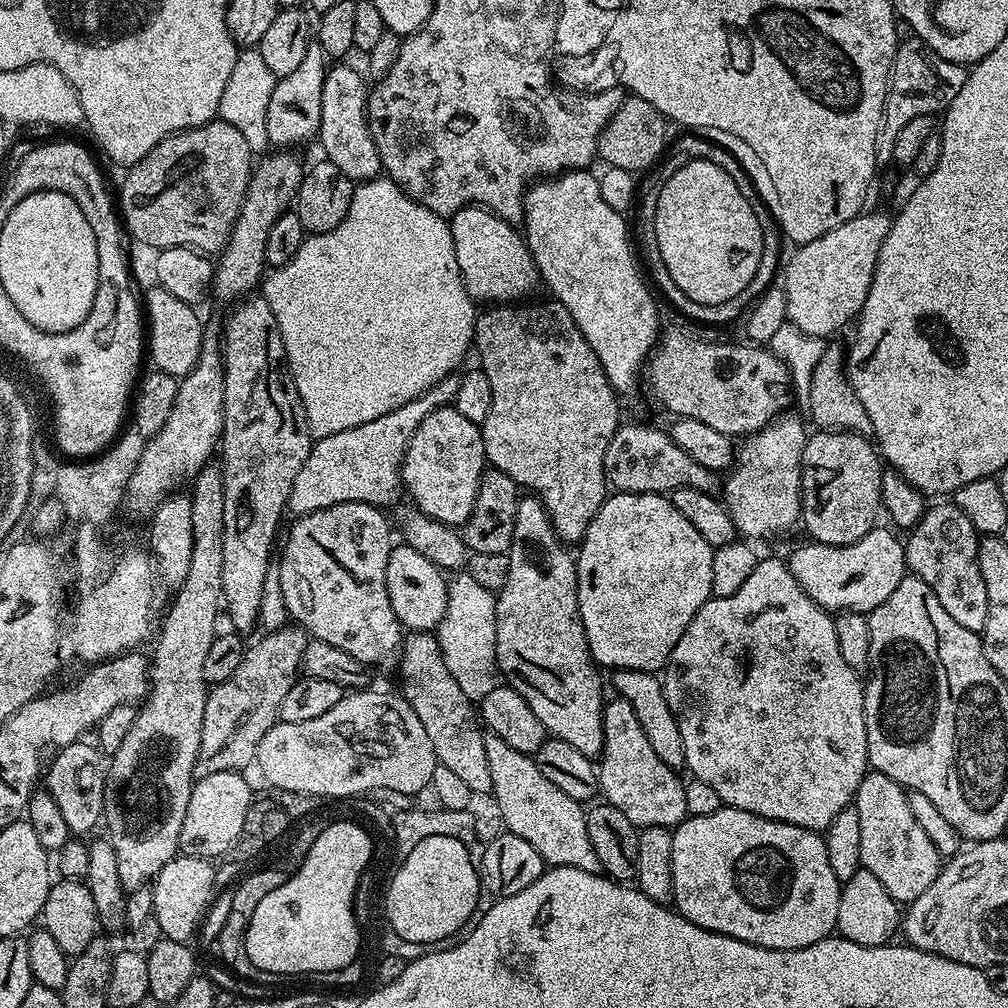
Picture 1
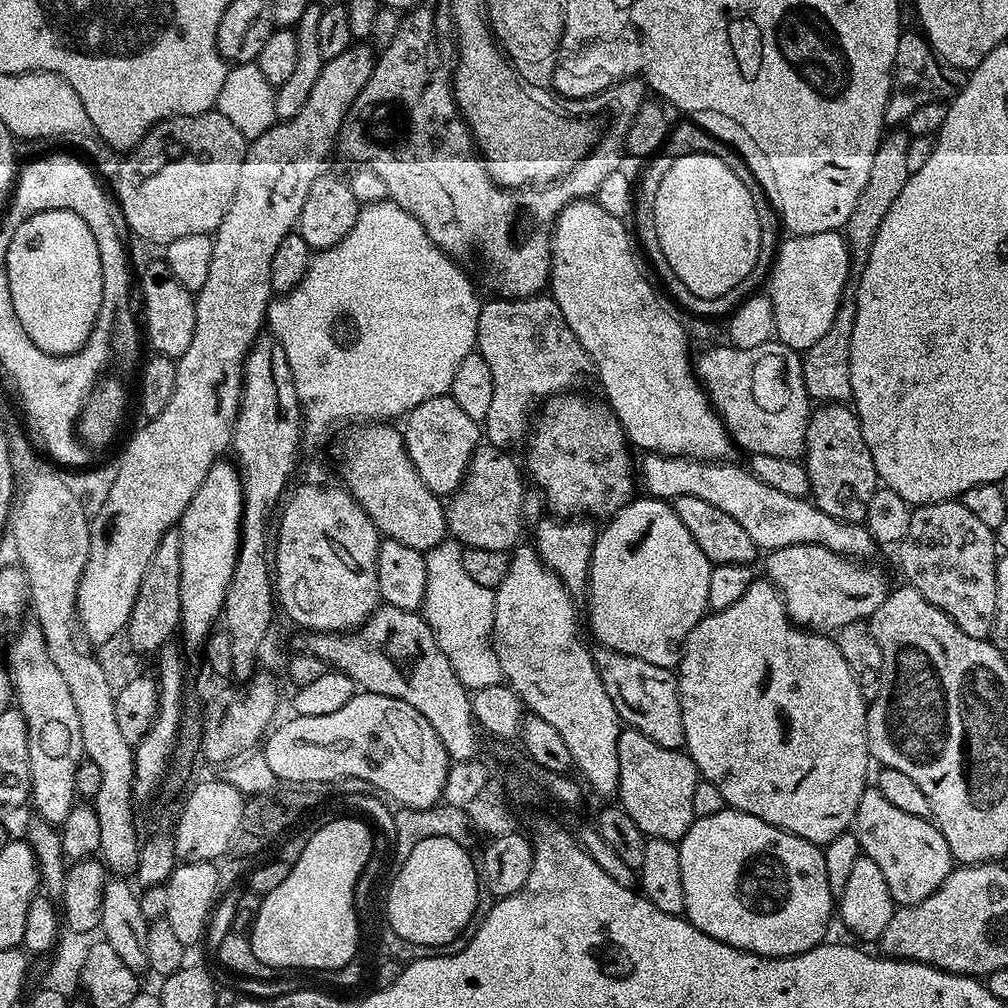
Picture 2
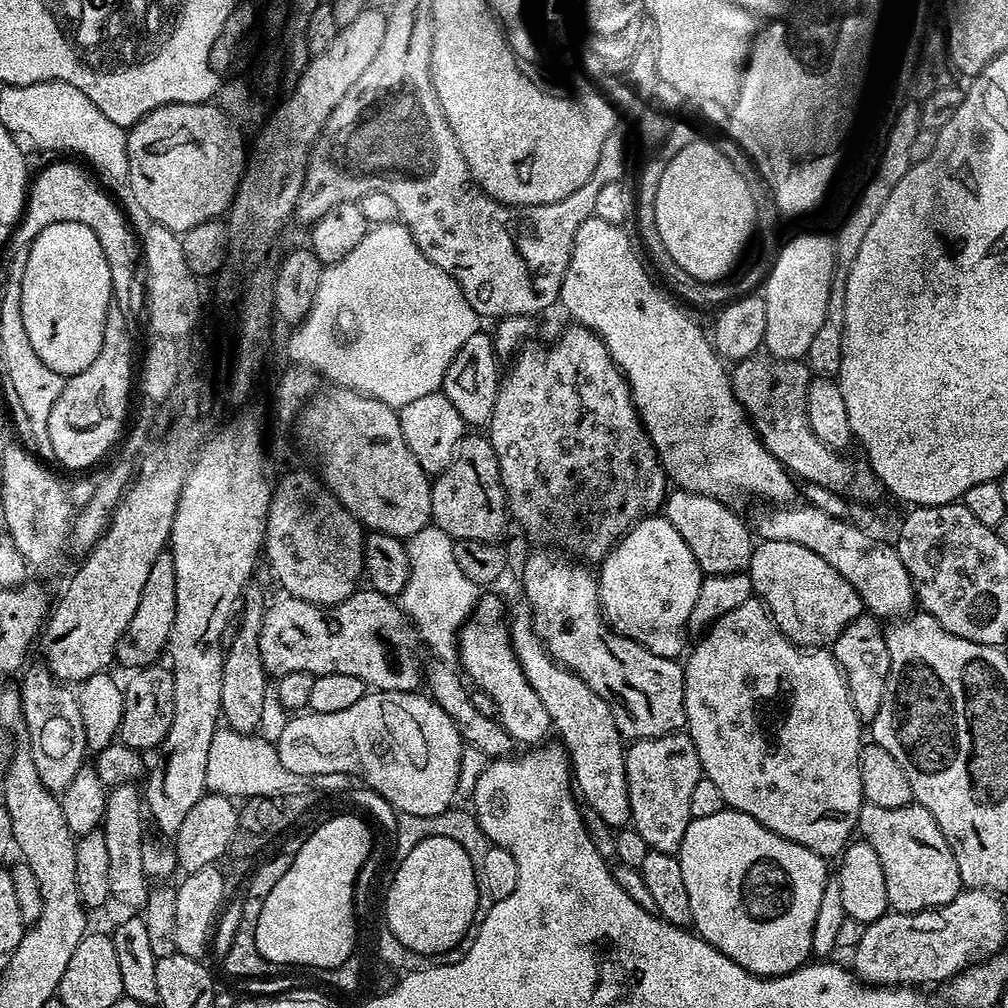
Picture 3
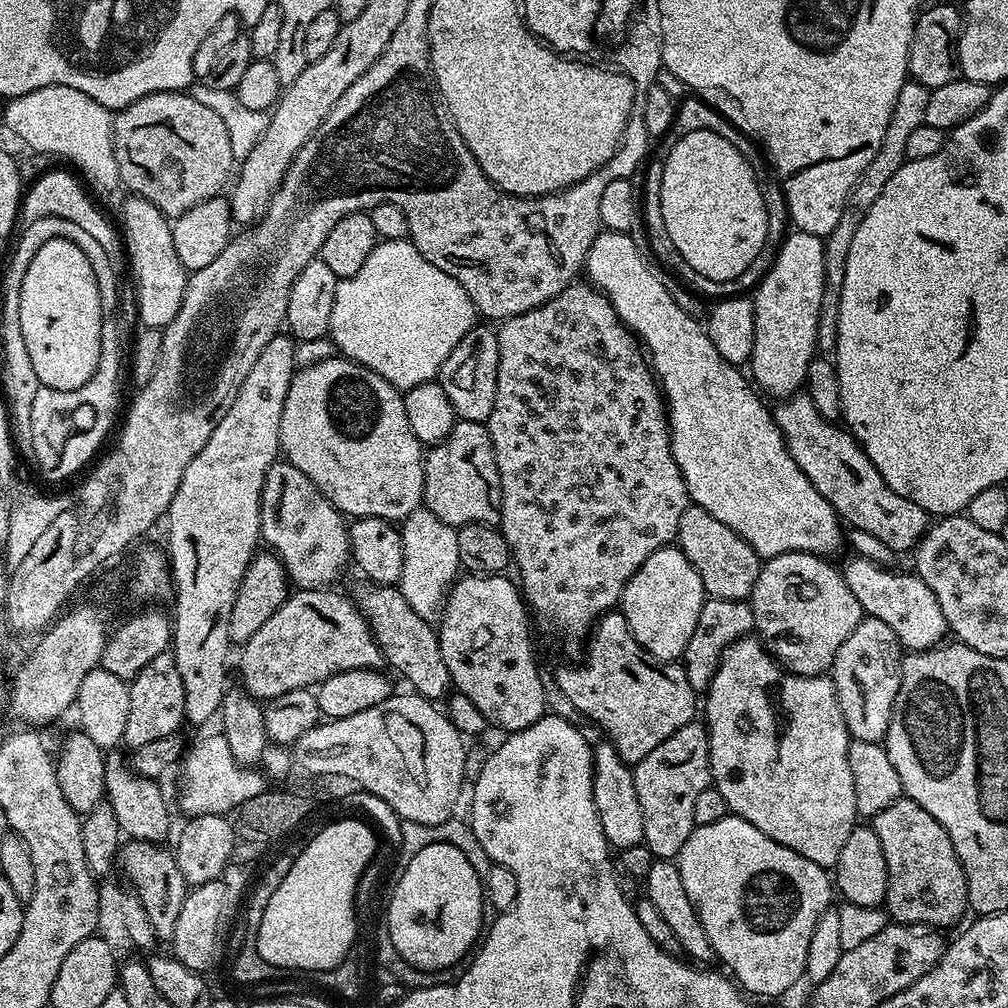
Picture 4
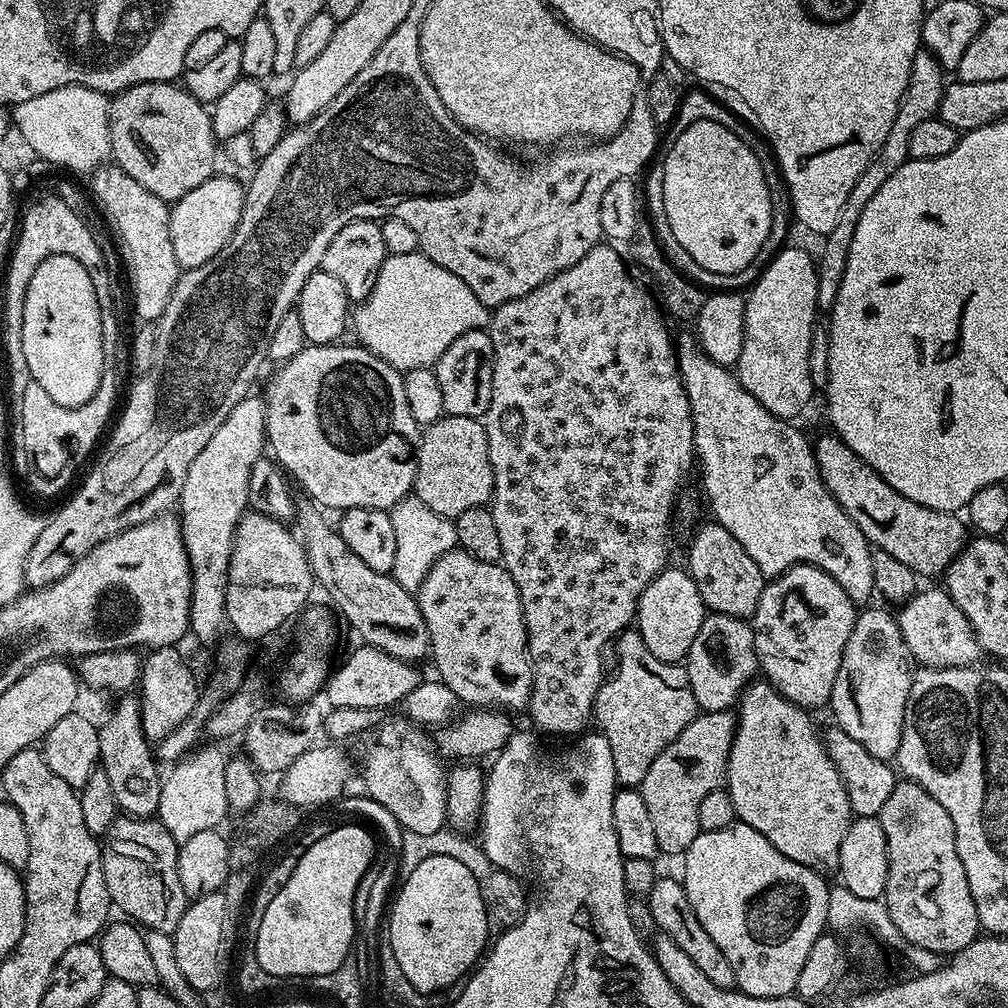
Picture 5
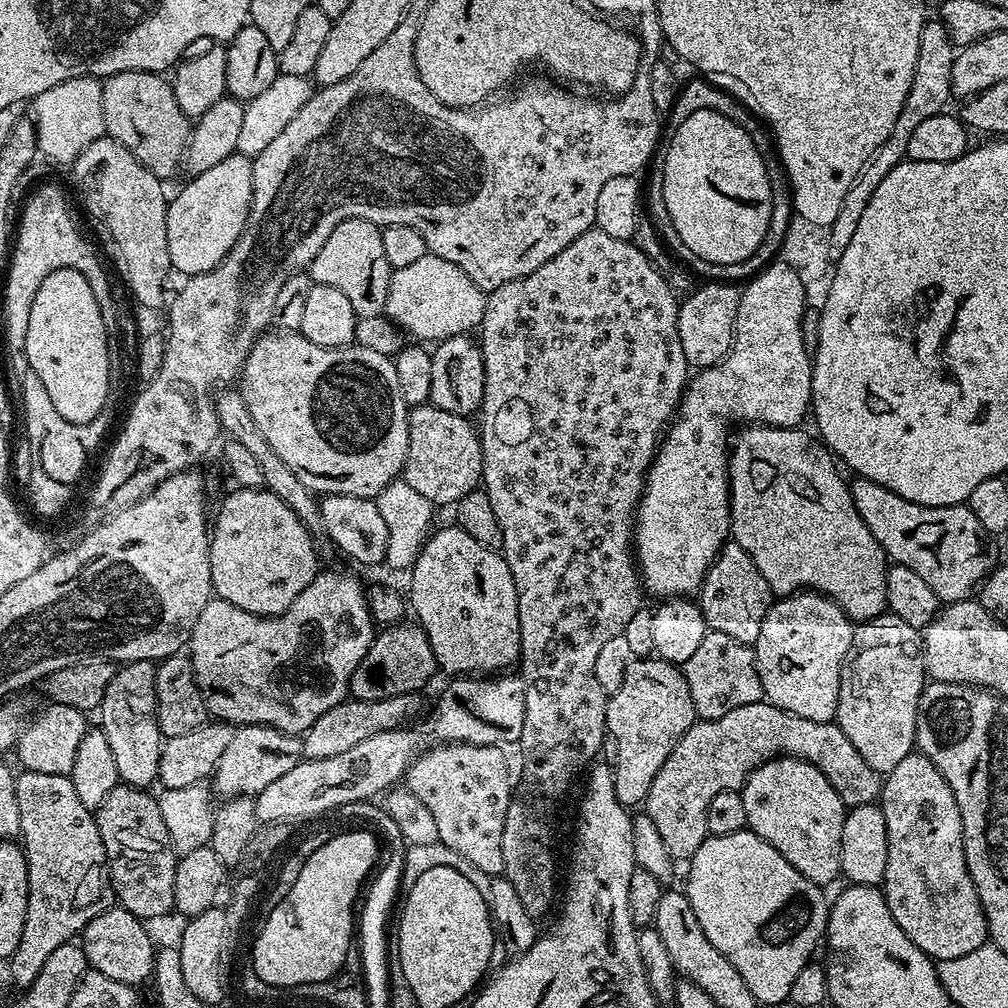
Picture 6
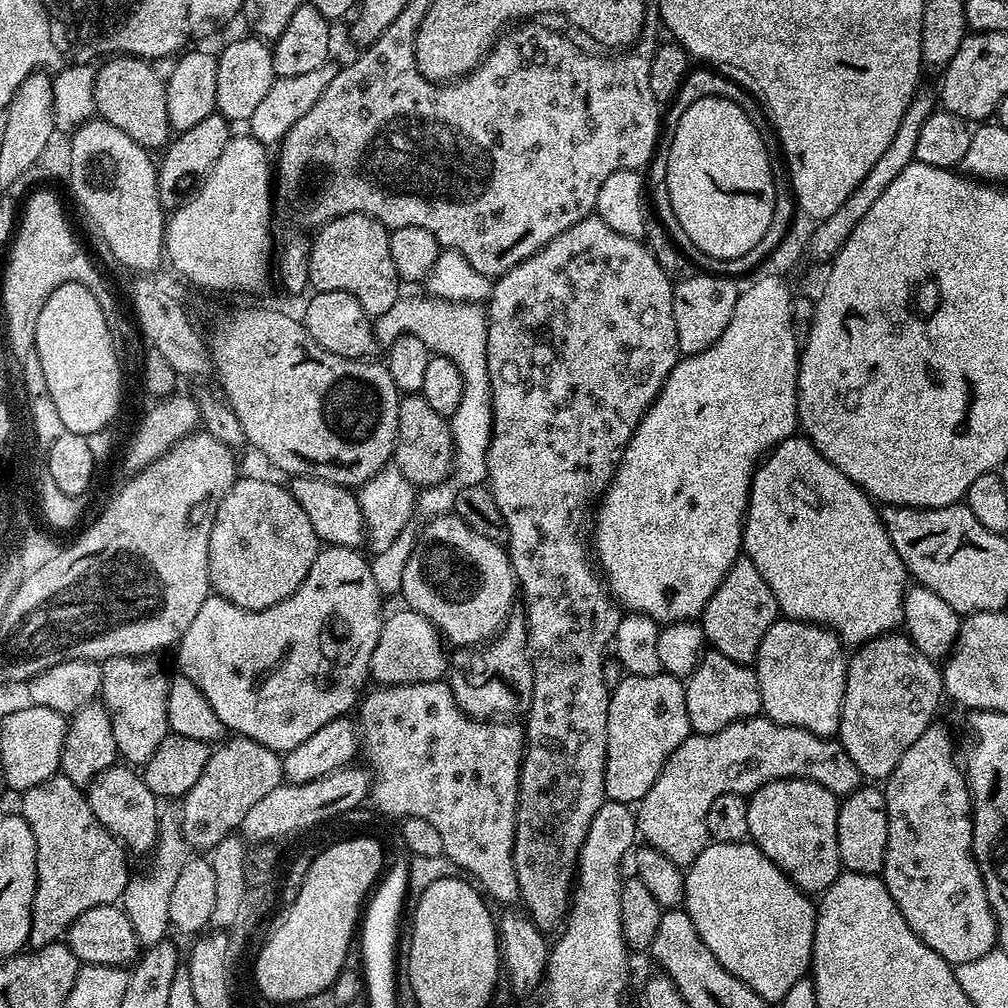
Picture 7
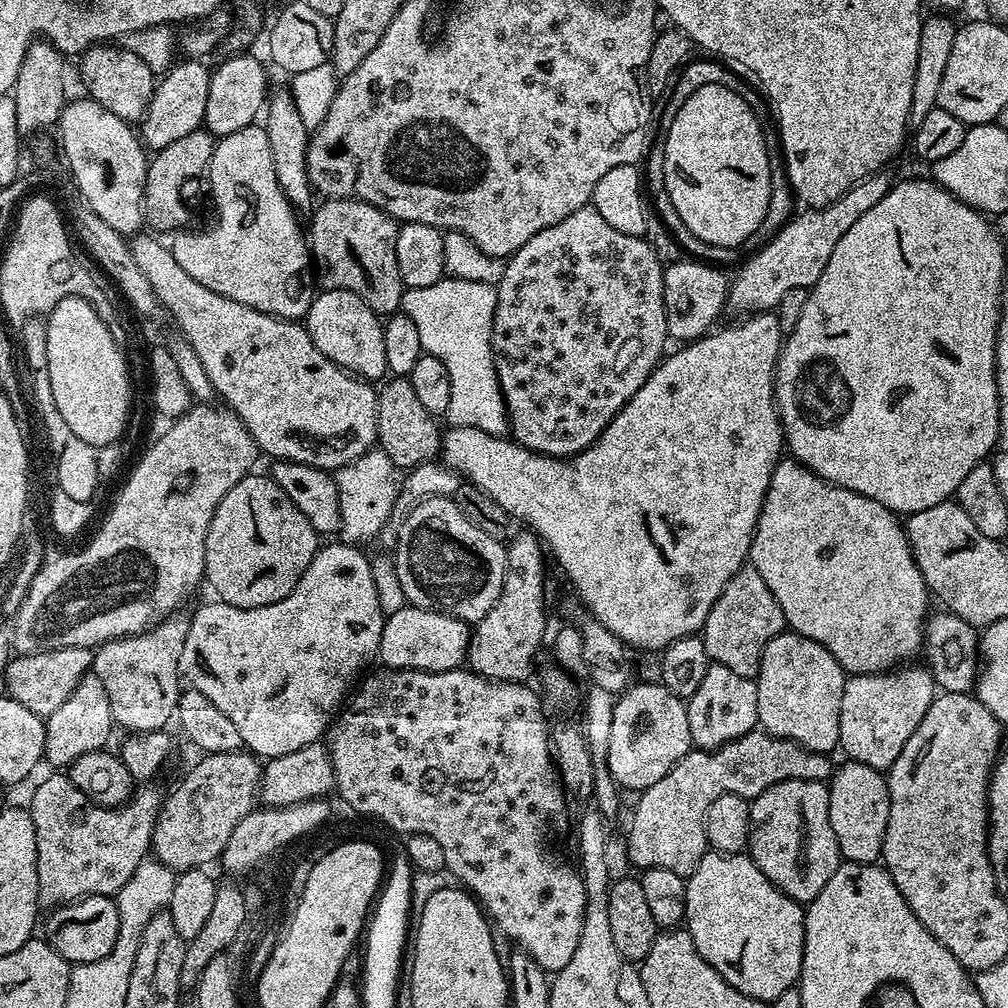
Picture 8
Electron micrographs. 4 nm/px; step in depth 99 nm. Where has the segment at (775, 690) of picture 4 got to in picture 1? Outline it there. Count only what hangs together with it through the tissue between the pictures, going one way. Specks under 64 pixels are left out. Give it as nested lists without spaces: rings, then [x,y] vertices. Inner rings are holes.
[[[757,559],[754,570],[750,573],[750,578],[746,578],[746,582],[742,582],[742,586],[738,586],[738,590],[734,590],[734,594],[730,594],[729,596],[713,596],[711,600],[704,603],[702,610],[698,610],[698,614],[694,614],[690,626],[686,626],[686,634],[682,634],[682,638],[678,638],[678,646],[674,646],[674,650],[670,654],[667,665],[663,669],[662,683],[664,693],[666,694],[666,702],[678,722],[679,732],[682,733],[682,746],[686,750],[684,763],[687,771],[692,771],[691,775],[695,777],[695,779],[706,782],[714,789],[714,791],[718,793],[721,805],[737,808],[738,810],[746,810],[750,814],[758,814],[762,818],[770,818],[771,820],[786,822],[794,826],[802,826],[803,828],[810,829],[811,832],[823,833],[824,829],[830,826],[830,822],[834,822],[834,818],[838,818],[838,814],[842,814],[842,810],[849,807],[849,805],[855,801],[858,786],[862,782],[864,775],[870,771],[868,747],[866,746],[866,722],[864,721],[864,684],[856,671],[850,666],[846,666],[846,658],[842,658],[842,654],[838,650],[838,634],[836,633],[835,619],[830,615],[828,609],[818,607],[806,594],[806,590],[802,590],[798,578],[794,578],[794,574],[790,574],[787,563],[785,563],[783,559]]]

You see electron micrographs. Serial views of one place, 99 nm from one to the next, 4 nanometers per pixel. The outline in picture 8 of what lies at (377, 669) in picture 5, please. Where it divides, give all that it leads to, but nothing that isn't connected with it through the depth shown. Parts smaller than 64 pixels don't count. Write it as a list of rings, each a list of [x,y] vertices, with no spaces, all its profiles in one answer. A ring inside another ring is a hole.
[[[405,606],[385,619],[378,660],[385,668],[445,672],[461,667],[467,661],[469,639],[470,628],[465,621],[445,612]]]

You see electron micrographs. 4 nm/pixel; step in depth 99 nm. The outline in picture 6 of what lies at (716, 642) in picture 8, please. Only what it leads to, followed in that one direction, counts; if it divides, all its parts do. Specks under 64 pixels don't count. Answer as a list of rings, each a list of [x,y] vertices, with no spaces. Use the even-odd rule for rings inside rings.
[[[735,542],[725,543],[721,548],[698,593],[700,612],[709,629],[749,646],[755,645],[758,630],[762,630],[762,618],[766,618],[773,599],[766,578],[758,574],[758,566],[754,566],[750,554]]]

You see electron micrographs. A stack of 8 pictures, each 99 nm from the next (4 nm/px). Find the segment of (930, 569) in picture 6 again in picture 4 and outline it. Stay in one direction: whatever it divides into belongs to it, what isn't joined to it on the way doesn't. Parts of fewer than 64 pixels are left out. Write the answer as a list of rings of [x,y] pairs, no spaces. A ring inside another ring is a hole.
[[[797,394],[781,399],[777,404],[780,405],[774,408],[776,424],[784,435],[790,458],[798,462],[798,470],[810,478],[814,490],[830,502],[841,521],[874,534],[874,538],[886,542],[886,546],[893,548],[897,554],[904,554],[907,548],[908,551],[915,549],[928,531],[929,513],[902,498],[902,494],[894,494],[855,436],[839,423],[822,418],[822,414],[818,414],[818,406],[814,406],[809,396]]]

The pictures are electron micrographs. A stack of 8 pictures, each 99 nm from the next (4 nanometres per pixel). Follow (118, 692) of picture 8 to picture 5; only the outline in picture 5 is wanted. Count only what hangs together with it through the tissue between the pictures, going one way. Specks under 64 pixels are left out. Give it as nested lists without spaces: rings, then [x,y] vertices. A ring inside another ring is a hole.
[[[136,694],[119,697],[116,709],[99,725],[99,767],[110,778],[117,809],[126,816],[152,818],[159,810],[162,772],[154,755],[153,745],[146,738],[140,721],[140,698]]]

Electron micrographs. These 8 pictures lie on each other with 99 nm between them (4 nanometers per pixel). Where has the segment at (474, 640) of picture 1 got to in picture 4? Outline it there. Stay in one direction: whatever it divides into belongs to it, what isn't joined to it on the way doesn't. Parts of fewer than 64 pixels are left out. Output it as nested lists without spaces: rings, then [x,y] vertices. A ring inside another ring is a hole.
[[[423,506],[414,509],[399,525],[399,530],[402,538],[402,574],[398,581],[400,593],[402,598],[406,598],[406,602],[410,604],[410,610],[414,610],[414,614],[418,614],[426,621],[435,621],[441,615],[448,589],[452,587],[461,571],[458,558],[458,534],[455,528],[442,522],[442,518],[438,518],[438,514],[434,514]]]

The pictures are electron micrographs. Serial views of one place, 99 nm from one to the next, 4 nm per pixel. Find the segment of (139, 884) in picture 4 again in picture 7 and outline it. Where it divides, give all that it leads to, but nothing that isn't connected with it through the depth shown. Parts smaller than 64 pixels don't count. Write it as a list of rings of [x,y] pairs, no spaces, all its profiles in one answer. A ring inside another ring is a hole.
[[[117,762],[112,767],[102,770],[102,774],[98,774],[86,786],[86,795],[90,810],[94,810],[94,818],[98,818],[98,822],[102,822],[104,827],[124,845],[129,853],[145,852],[151,853],[156,847],[156,838],[160,835],[160,817],[158,810],[158,798],[146,786],[143,775],[135,767],[125,766],[123,763]]]

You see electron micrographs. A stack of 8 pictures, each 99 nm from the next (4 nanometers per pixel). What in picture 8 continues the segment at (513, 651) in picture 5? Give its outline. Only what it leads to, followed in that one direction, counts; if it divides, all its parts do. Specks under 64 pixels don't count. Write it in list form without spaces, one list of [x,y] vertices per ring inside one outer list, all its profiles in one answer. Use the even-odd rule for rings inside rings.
[[[431,496],[422,502],[414,504],[410,510],[410,514],[406,514],[406,518],[395,531],[396,556],[394,555],[394,563],[396,565],[396,573],[398,574],[398,582],[402,582],[404,599],[411,607],[429,608],[435,612],[445,612],[446,615],[453,616],[465,622],[479,622],[488,613],[490,606],[494,606],[494,602],[498,602],[498,594],[502,594],[502,582],[504,581],[506,566],[508,565],[508,553],[505,545],[501,541],[490,538],[490,534],[485,534],[483,530],[478,530],[478,526],[472,525],[467,520],[466,514],[462,514],[462,510],[458,510],[455,499],[447,496]]]

